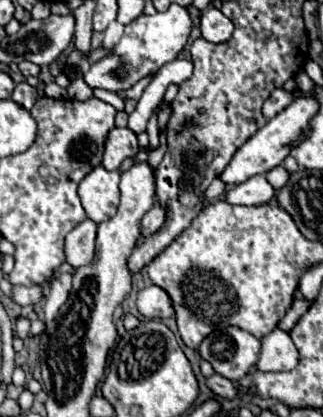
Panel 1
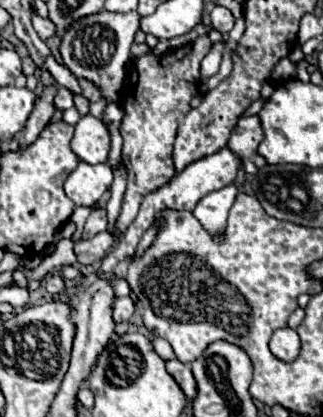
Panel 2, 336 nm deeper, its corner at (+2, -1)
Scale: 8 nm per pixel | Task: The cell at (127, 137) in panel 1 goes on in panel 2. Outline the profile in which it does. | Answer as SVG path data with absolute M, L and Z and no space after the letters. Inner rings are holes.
M82 116L76 124L72 150L86 164L106 164L110 154L110 132L100 118Z

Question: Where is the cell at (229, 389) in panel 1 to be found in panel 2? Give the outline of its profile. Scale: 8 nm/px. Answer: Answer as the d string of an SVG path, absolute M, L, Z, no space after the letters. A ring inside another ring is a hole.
M170 360L170 362L166 362L166 368L174 376L174 380L182 388L182 392L192 400L198 394L198 388L196 388L196 380L194 380L194 374L192 374L190 366L182 364L180 360Z

